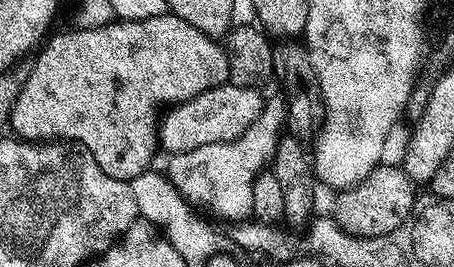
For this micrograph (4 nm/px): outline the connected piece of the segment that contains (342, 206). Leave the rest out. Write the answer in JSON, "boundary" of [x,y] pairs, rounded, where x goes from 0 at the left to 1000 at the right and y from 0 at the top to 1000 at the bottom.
{"boundary":[[[835,614],[806,667],[773,708],[751,712],[742,727],[731,809],[762,869],[784,888],[846,884],[870,865],[905,813],[914,775],[916,693],[894,652],[892,629]]]}

